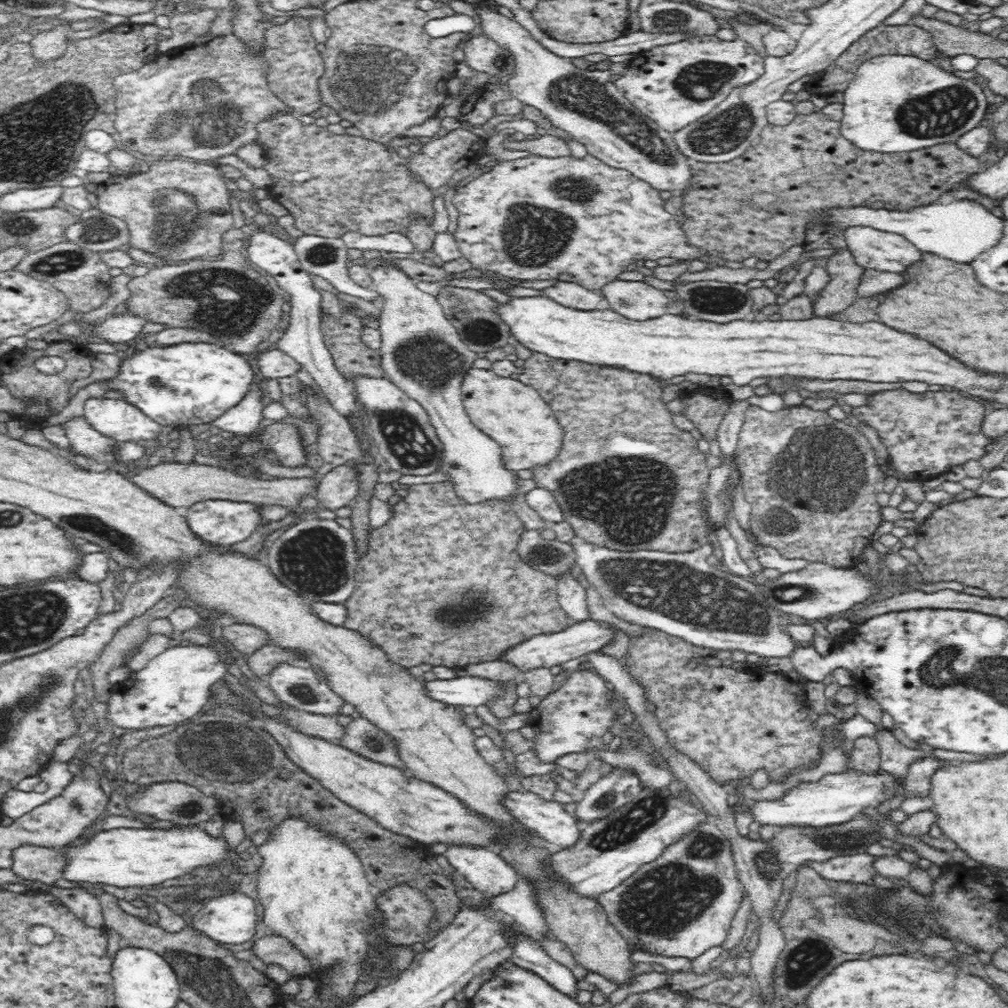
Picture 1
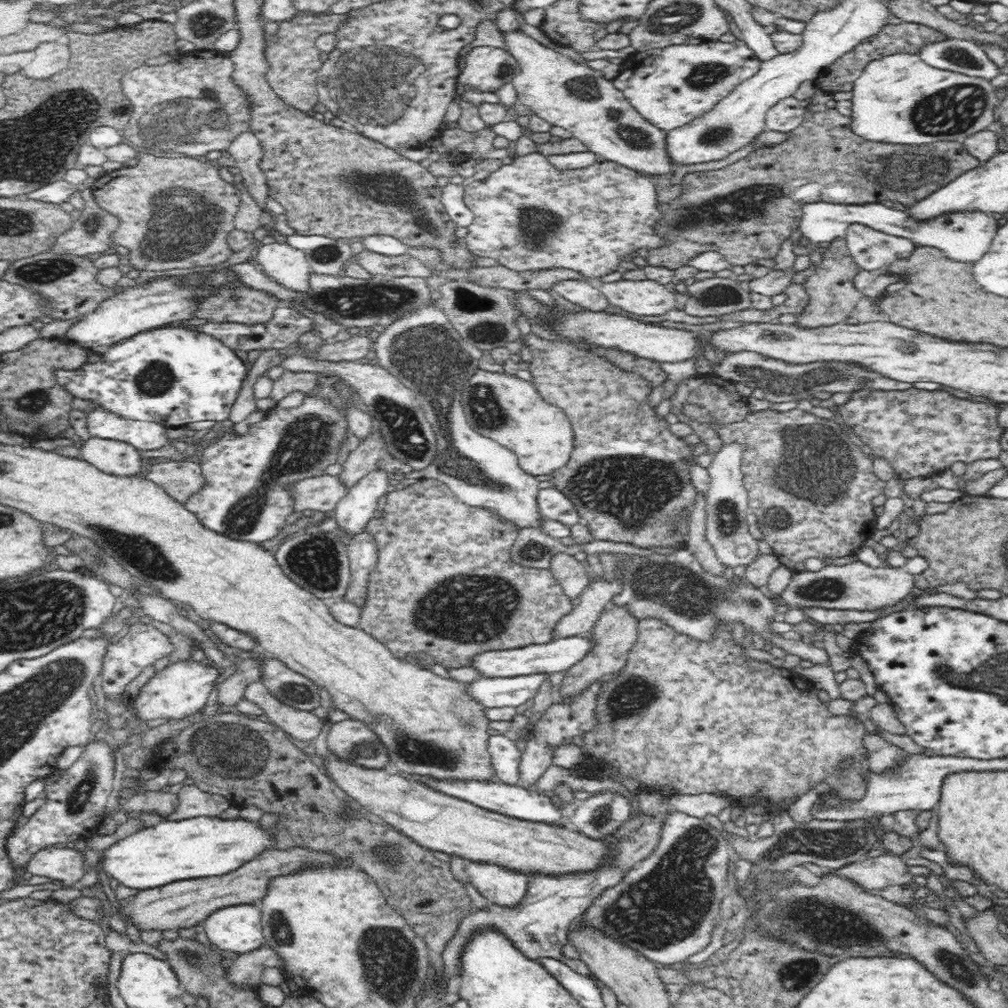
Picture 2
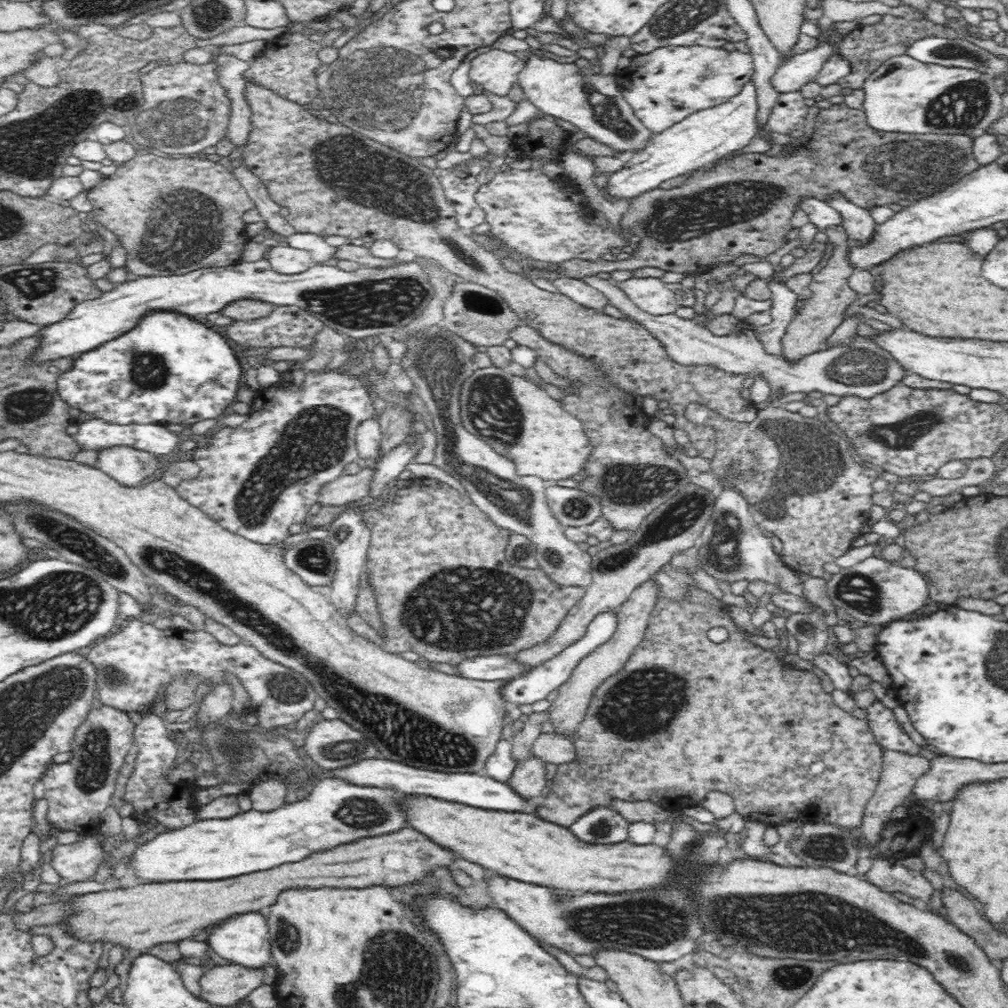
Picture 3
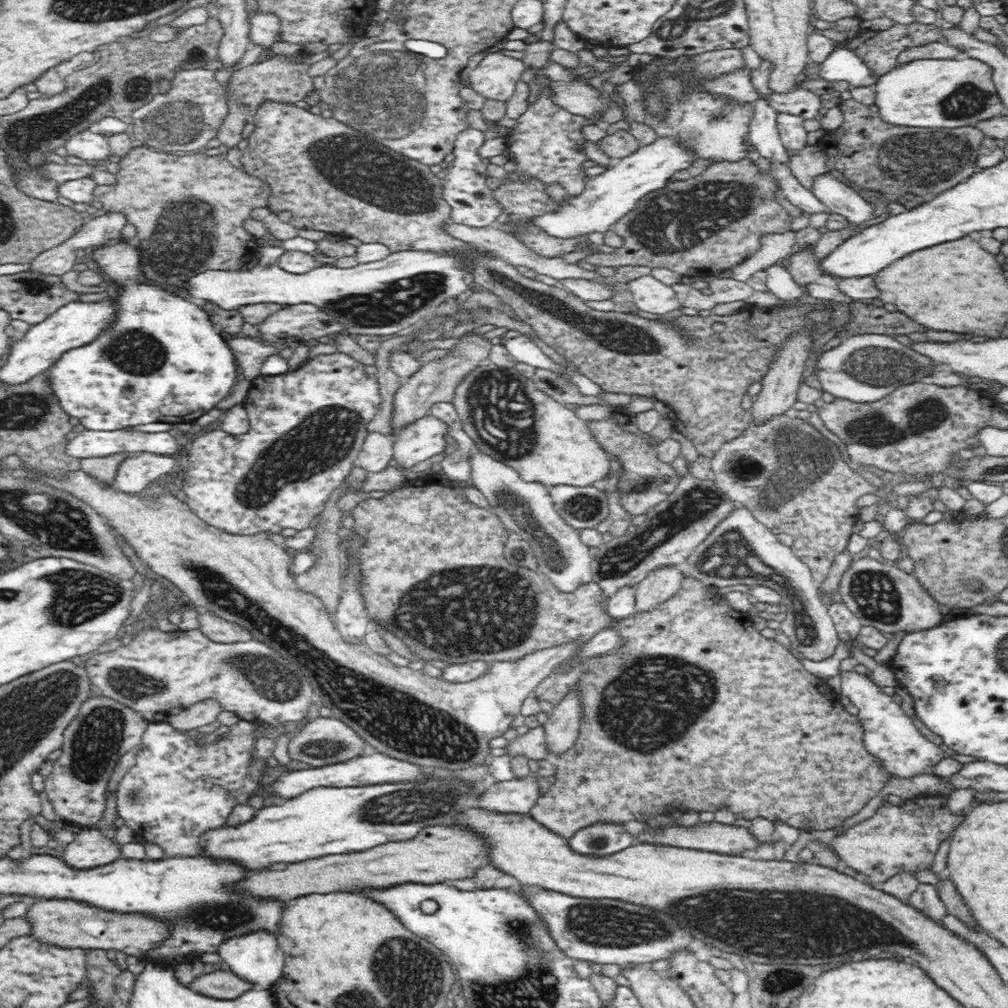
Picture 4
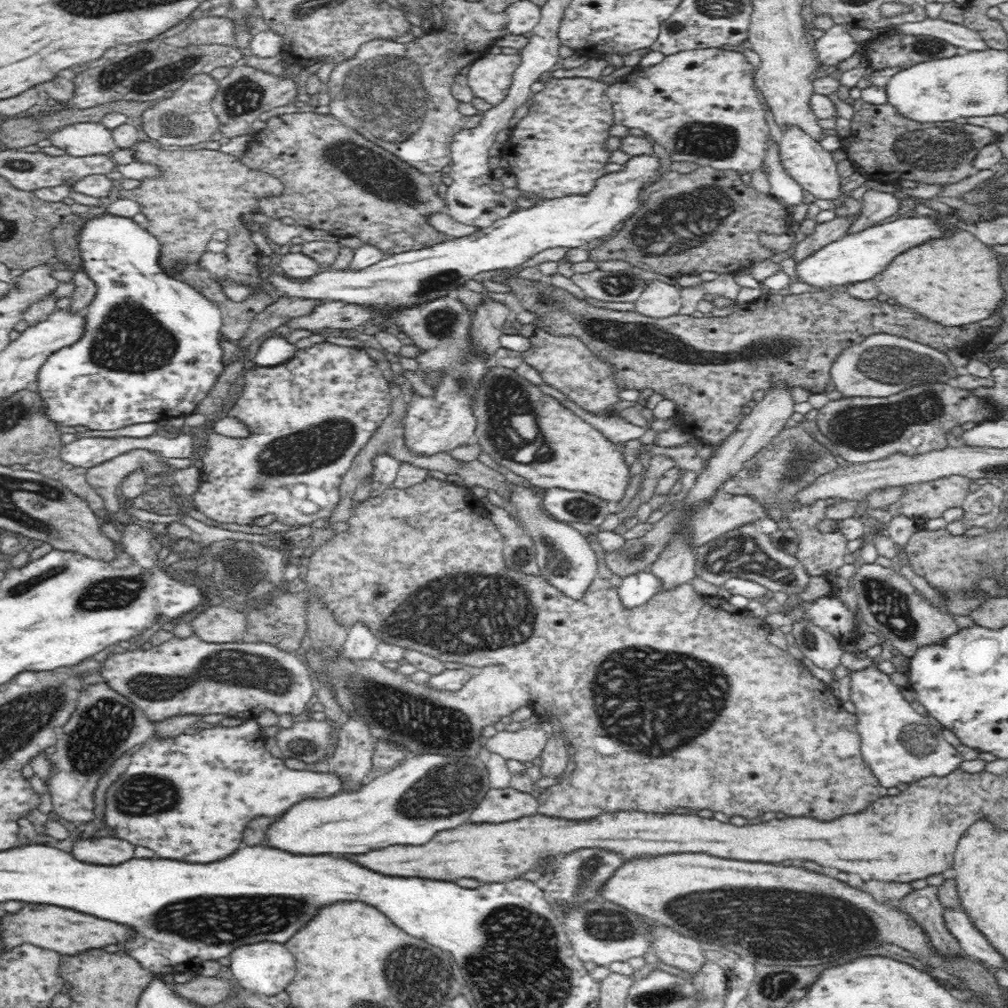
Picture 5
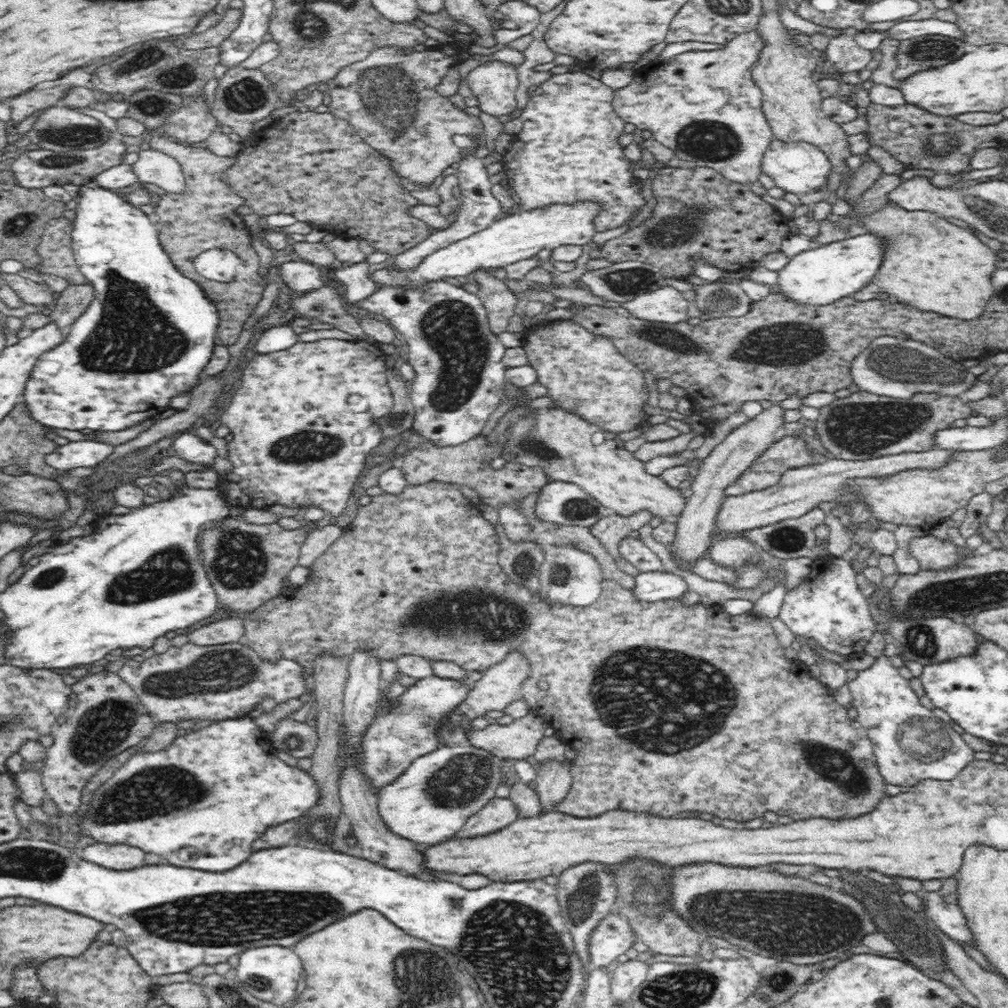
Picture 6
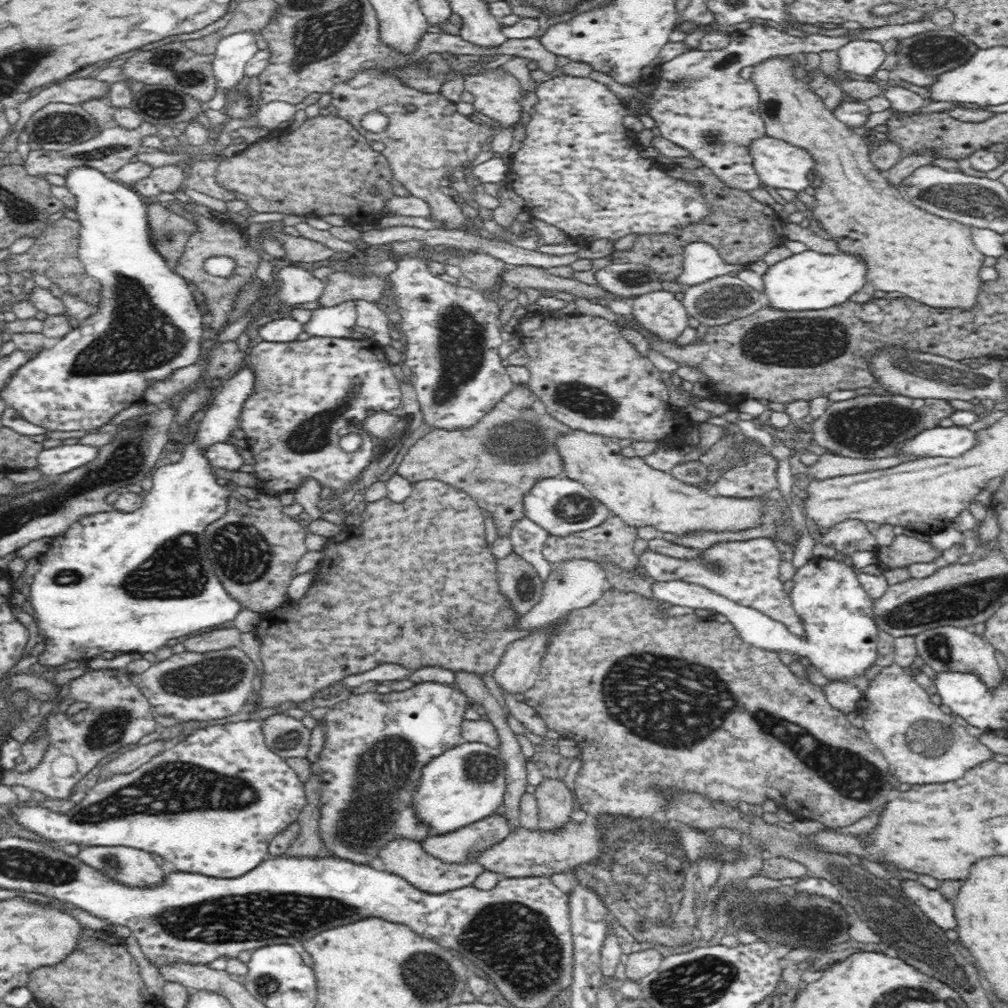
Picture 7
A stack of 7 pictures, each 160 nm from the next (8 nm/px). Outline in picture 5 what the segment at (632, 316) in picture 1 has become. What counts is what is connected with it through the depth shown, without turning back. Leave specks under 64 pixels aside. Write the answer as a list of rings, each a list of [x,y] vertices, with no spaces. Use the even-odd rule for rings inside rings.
[[[653,280],[635,302],[634,310],[650,318],[668,318],[682,308],[681,288],[676,284]]]

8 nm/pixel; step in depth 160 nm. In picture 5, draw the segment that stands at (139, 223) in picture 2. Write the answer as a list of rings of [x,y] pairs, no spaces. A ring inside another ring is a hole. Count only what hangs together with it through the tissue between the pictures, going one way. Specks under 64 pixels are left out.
[[[140,139],[134,152],[135,160],[157,164],[165,172],[161,177],[145,178],[138,188],[126,190],[117,187],[112,198],[129,198],[141,204],[141,213],[148,217],[148,228],[152,236],[160,238],[159,266],[167,275],[178,281],[189,284],[199,290],[206,298],[215,302],[224,312],[224,326],[221,334],[228,341],[235,342],[242,338],[248,324],[261,310],[273,303],[272,297],[264,290],[248,298],[250,316],[244,316],[244,308],[240,310],[223,291],[224,281],[260,286],[260,271],[256,262],[262,253],[254,244],[251,230],[241,220],[241,214],[257,208],[257,199],[278,196],[283,193],[283,184],[279,178],[271,174],[248,168],[236,156],[224,154],[219,150],[209,149],[173,149],[160,146],[157,142]],[[215,231],[227,232],[228,246],[225,249],[227,263],[215,273],[200,269],[200,256],[206,252],[206,244],[212,240]],[[262,306],[262,309],[260,308]],[[240,314],[240,316],[234,316]]]

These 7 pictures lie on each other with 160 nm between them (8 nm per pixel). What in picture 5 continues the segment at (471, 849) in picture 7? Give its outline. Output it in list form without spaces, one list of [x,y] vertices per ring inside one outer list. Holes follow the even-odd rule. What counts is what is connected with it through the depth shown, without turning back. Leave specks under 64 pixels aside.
[[[515,788],[490,789],[471,810],[472,824],[502,824],[538,813],[537,795]]]

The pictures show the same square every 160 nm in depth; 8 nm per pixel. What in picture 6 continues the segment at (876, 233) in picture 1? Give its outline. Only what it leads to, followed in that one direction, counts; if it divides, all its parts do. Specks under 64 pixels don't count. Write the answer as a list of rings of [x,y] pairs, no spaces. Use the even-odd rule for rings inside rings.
[[[776,138],[770,142],[761,164],[761,172],[772,178],[776,187],[797,195],[825,189],[831,169],[827,155],[813,144],[802,141],[787,143]]]

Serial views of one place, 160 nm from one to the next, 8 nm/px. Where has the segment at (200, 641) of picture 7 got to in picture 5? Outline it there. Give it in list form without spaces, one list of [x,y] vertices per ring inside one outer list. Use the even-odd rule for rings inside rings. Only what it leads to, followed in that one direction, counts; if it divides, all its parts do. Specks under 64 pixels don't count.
[[[211,606],[191,621],[193,633],[203,641],[224,644],[242,641],[249,622],[246,613],[238,612],[229,606]]]

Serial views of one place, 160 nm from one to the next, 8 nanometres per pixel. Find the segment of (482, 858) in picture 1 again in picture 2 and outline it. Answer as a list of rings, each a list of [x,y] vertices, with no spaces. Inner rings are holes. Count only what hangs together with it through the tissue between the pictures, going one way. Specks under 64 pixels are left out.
[[[468,862],[464,868],[470,882],[489,903],[511,906],[518,904],[526,892],[525,874],[488,862]]]

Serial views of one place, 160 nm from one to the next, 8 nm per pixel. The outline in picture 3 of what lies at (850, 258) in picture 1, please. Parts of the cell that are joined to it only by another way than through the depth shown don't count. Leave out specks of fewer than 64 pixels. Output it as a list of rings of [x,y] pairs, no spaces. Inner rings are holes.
[[[841,223],[830,227],[825,233],[828,236],[828,241],[835,244],[833,260],[829,260],[824,268],[813,274],[810,283],[812,296],[805,301],[803,310],[795,315],[788,324],[784,336],[781,338],[781,356],[791,364],[796,364],[806,356],[819,352],[821,345],[834,332],[834,329],[842,324],[844,313],[848,312],[846,306],[851,302],[859,301],[858,298],[861,298],[856,294],[856,291],[848,286],[847,280],[855,268],[846,260],[849,243],[847,242],[845,228]]]

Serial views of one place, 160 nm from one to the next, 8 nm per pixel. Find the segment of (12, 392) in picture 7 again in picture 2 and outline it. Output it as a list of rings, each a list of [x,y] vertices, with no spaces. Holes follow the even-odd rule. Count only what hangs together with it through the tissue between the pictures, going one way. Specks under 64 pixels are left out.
[[[174,326],[158,327],[94,353],[98,360],[80,370],[56,369],[55,380],[73,398],[98,402],[102,408],[131,420],[156,422],[166,429],[210,420],[228,422],[246,376],[244,362],[222,342],[193,330]]]

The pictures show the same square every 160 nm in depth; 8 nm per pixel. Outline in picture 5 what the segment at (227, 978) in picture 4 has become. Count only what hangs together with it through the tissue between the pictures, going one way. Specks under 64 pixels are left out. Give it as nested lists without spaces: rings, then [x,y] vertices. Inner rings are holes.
[[[199,975],[184,984],[174,983],[174,992],[187,1001],[213,1007],[214,1004],[222,1003],[226,996],[230,995],[230,990],[234,992],[235,987],[240,987],[236,981],[230,983],[216,977]]]

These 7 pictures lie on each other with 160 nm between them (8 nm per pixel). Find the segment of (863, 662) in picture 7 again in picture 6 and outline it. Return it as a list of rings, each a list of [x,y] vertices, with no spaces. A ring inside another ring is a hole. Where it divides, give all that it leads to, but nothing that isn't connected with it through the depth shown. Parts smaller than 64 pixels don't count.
[[[848,556],[813,559],[810,574],[798,586],[786,591],[781,620],[794,635],[814,639],[825,654],[836,653],[850,659],[864,655],[878,624],[871,604],[860,592],[856,575]],[[641,572],[635,577],[633,592],[638,600],[656,602],[684,596],[690,590],[682,577],[664,572]]]

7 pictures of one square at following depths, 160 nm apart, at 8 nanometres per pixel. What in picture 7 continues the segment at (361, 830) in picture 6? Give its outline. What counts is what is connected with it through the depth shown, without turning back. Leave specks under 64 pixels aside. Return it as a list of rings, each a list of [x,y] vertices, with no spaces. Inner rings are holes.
[[[394,840],[394,842],[390,842],[388,848],[380,852],[380,859],[384,861],[386,869],[390,873],[404,878],[404,880],[413,884],[416,889],[426,893],[446,893],[451,892],[452,889],[473,886],[476,878],[486,872],[486,869],[479,863],[475,863],[474,860],[468,864],[445,864],[438,858],[426,854],[420,843],[411,842],[410,840]]]

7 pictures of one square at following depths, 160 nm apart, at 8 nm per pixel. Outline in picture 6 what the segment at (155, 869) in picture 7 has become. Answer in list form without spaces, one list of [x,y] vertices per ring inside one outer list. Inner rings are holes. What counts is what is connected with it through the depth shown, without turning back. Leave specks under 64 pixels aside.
[[[96,843],[93,846],[84,848],[82,852],[82,859],[117,872],[126,872],[127,869],[136,869],[146,865],[146,862],[144,862],[146,854],[141,848],[129,845]]]

